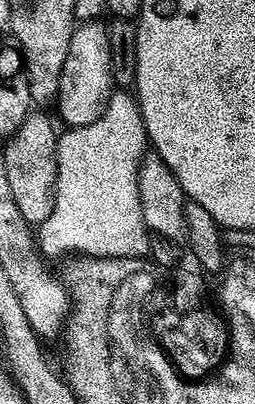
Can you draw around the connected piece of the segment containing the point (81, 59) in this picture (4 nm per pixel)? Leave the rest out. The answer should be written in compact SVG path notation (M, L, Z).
M104 22L81 23L74 26L71 46L67 49L67 61L63 61L63 73L59 77L59 89L55 106L66 128L91 125L105 112L109 97L114 90L111 73L109 35Z

